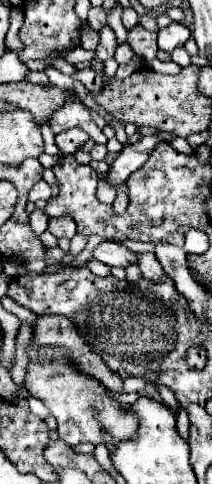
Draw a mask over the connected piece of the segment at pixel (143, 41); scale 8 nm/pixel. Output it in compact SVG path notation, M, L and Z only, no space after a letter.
M141 24L129 30L129 46L137 56L141 56L145 62L151 62L157 58L157 32L145 30Z

